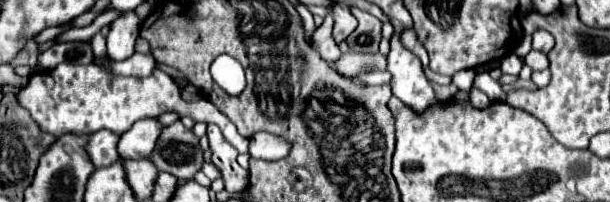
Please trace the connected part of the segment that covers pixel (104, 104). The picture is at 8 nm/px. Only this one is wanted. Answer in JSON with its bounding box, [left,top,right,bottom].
[16,63,248,153]

